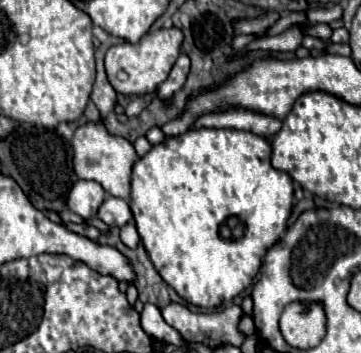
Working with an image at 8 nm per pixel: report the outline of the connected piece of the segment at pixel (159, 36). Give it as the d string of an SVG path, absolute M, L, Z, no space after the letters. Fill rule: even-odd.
M177 27L157 29L141 37L139 43L113 45L105 55L105 69L111 85L123 95L143 95L155 91L169 75L173 63L181 53L181 31Z

